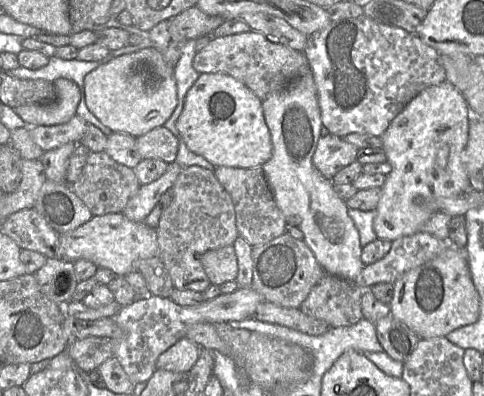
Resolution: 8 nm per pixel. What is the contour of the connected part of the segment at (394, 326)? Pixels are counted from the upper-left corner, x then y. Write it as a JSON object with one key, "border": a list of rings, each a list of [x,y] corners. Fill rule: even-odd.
{"border":[[[388,315],[376,323],[377,339],[383,352],[404,363],[416,348],[420,338],[404,322]]]}

